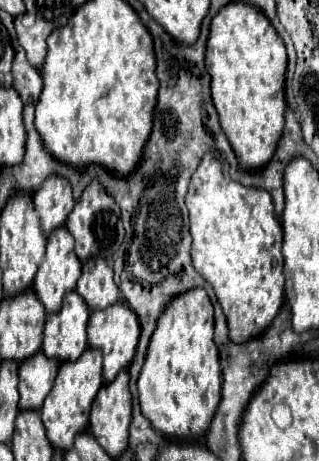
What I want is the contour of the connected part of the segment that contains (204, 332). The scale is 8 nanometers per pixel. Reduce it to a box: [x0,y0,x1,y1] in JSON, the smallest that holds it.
[137,288,221,438]

